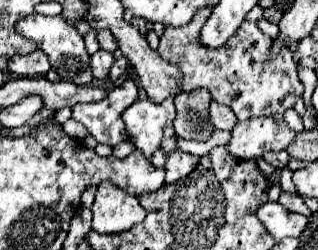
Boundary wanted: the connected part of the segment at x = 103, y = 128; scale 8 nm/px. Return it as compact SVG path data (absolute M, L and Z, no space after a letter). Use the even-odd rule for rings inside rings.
M128 77L120 87L112 89L100 103L84 103L72 107L72 119L80 121L88 133L104 145L118 145L128 139L122 113L138 97L138 87L132 77Z

